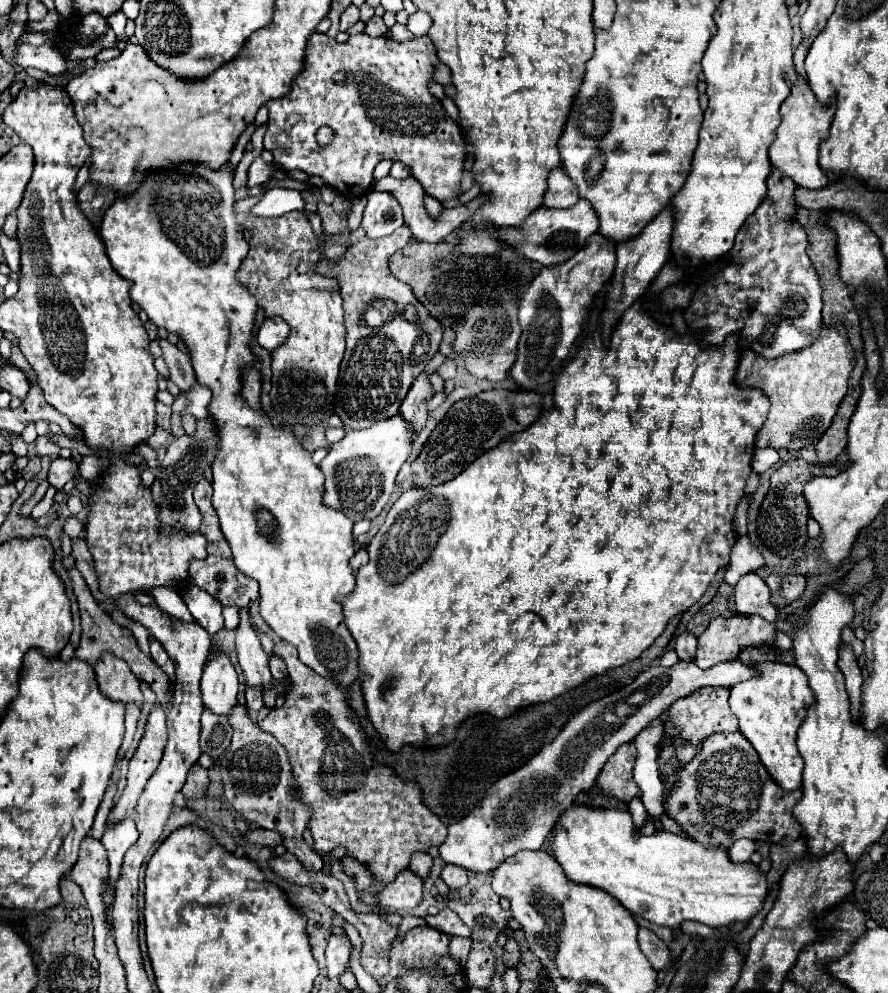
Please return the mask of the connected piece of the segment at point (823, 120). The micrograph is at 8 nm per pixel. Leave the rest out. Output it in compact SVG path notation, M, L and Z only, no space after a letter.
M797 74L797 82L791 84L791 86L793 86L791 96L781 104L781 116L783 116L783 120L781 120L779 130L777 130L777 140L775 140L775 142L771 144L771 148L769 148L769 158L771 158L771 164L773 164L775 168L779 168L781 172L785 172L797 186L811 188L811 190L813 190L813 188L823 188L823 186L829 184L829 176L827 176L827 172L819 166L819 144L827 138L827 128L829 128L829 124L831 124L835 112L835 108L831 108L835 103L835 99L828 105L821 104L821 102L815 98L815 94L813 94L813 90L811 90L807 78L805 78L805 76L799 76L799 74Z

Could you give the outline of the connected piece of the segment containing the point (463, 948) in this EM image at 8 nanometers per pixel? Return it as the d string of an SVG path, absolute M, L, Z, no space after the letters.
M449 936L449 956L457 960L457 964L463 968L467 964L467 956L471 952L471 940L469 938L459 938L459 936Z

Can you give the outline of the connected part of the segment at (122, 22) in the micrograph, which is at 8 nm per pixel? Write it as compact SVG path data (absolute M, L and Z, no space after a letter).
M118 11L107 18L109 27L114 31L116 35L123 35L124 29L127 23L127 17L123 12Z

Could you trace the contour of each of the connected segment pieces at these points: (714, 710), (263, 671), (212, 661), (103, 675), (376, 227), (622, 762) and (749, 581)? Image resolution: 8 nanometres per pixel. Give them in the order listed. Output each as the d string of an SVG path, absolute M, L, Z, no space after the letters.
M699 688L691 696L687 696L683 700L677 700L675 704L671 704L671 708L667 712L673 716L673 724L679 726L681 734L677 738L665 736L663 742L675 742L677 746L681 746L681 750L679 750L677 760L671 760L671 764L667 764L663 768L663 774L671 774L677 768L677 762L679 762L679 766L683 766L687 760L691 760L691 756L697 752L701 740L707 738L709 734L739 730L737 720L735 720L735 716L731 714L731 710L727 706L727 696L729 696L729 688Z
M241 610L241 622L237 626L237 656L239 664L243 668L247 686L263 688L263 684L269 684L273 680L269 672L269 656L263 652L261 642L257 640L251 624L249 624L249 610Z
M223 650L213 652L205 664L201 678L201 694L205 708L213 710L215 714L229 714L231 706L237 700L237 692L239 678L231 656Z
M103 652L95 664L95 674L99 680L99 688L111 700L137 702L141 706L143 694L139 690L139 680L125 660L117 658L113 652Z
M371 192L367 194L369 202L363 212L361 228L373 240L389 236L403 224L401 204L391 192Z
M623 744L611 760L603 766L597 786L603 790L603 794L615 796L623 802L629 802L633 796L641 796L635 780L633 780L633 762L635 762L635 746Z
M753 572L739 578L735 586L735 606L741 614L759 614L767 622L775 622L779 610L769 602L767 584Z

